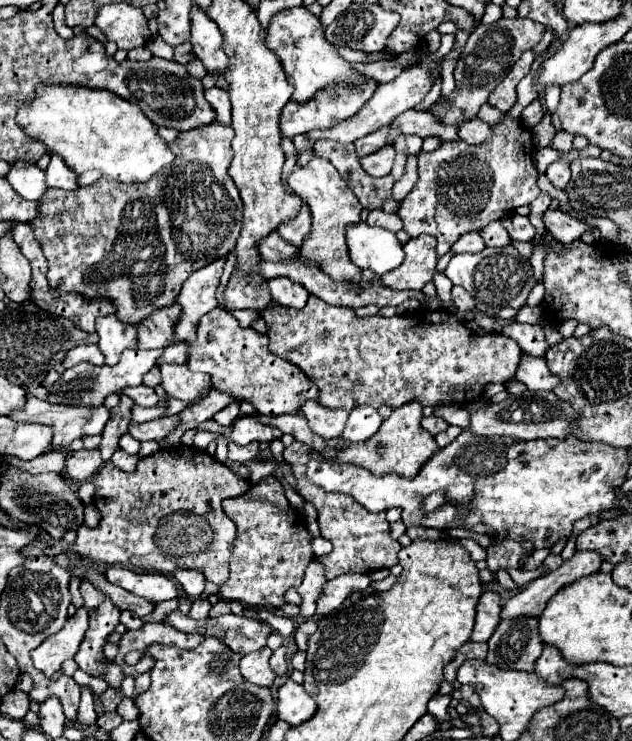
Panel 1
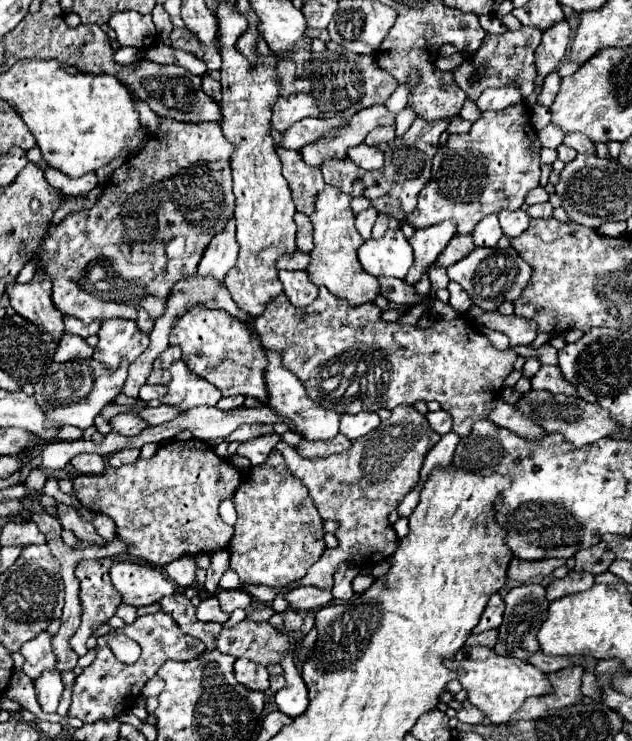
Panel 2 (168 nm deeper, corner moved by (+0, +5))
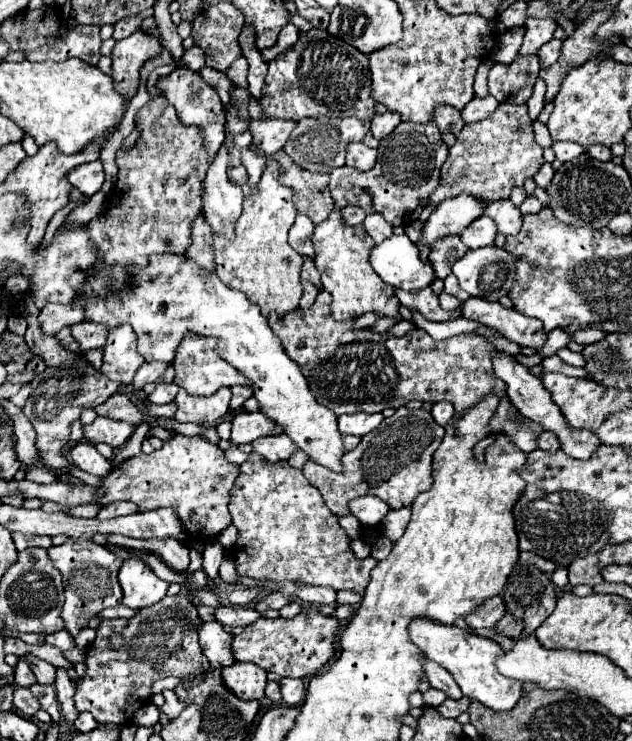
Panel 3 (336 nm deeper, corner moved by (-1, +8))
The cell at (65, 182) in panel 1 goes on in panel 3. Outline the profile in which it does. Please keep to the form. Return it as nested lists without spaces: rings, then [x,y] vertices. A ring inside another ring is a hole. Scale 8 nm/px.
[[[94,161],[94,163],[84,163],[84,165],[78,165],[68,181],[82,193],[82,195],[88,195],[92,197],[104,183],[104,169],[102,169],[102,163],[100,161]]]

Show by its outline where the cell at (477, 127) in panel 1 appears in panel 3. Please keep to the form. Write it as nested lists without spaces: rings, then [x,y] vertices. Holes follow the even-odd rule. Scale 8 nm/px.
[[[438,105],[434,111],[434,121],[436,121],[440,133],[454,133],[456,135],[464,127],[460,111],[450,105]]]

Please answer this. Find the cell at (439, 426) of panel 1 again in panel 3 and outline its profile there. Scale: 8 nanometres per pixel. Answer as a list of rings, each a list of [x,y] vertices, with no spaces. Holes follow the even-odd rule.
[[[448,401],[434,403],[434,407],[432,407],[432,417],[436,419],[438,425],[446,425],[452,415],[454,415],[454,407],[452,407]]]

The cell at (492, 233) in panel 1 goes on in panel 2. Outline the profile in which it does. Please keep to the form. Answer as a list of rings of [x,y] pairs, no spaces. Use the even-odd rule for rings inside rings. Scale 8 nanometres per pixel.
[[[487,216],[485,220],[481,220],[481,224],[477,224],[477,228],[471,232],[475,246],[497,246],[497,242],[501,240],[503,232],[499,226],[497,216]]]

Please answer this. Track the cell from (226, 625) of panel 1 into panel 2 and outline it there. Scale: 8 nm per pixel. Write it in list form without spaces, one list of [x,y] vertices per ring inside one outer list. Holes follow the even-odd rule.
[[[241,620],[233,628],[223,626],[217,636],[217,648],[235,658],[249,658],[263,666],[279,662],[285,650],[293,650],[293,636],[277,632],[269,622]]]

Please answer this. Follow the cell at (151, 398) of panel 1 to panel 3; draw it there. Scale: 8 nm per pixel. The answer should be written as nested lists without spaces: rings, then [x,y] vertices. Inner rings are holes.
[[[158,383],[156,389],[148,395],[148,401],[154,405],[162,405],[162,403],[170,403],[178,393],[178,385],[174,383]]]

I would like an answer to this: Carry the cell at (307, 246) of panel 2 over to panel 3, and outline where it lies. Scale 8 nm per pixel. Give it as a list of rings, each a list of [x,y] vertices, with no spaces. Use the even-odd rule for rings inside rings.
[[[298,215],[294,225],[290,227],[290,245],[308,259],[314,259],[314,247],[312,247],[312,231],[314,223],[306,215]]]

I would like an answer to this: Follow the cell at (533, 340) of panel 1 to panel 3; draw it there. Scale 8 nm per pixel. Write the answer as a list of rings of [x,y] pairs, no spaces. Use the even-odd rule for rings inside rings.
[[[470,297],[462,305],[462,317],[496,329],[506,339],[518,343],[520,347],[532,347],[540,351],[548,339],[542,329],[542,321],[518,313],[514,307],[502,307],[498,301],[482,301],[480,297]]]

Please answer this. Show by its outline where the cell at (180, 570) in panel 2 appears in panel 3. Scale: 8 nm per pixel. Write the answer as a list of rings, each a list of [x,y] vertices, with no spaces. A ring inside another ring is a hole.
[[[108,535],[108,543],[114,545],[126,545],[132,549],[148,549],[154,551],[170,569],[174,571],[186,571],[190,565],[190,549],[180,543],[174,537],[164,537],[164,539],[130,539],[130,537],[122,537],[122,535]]]

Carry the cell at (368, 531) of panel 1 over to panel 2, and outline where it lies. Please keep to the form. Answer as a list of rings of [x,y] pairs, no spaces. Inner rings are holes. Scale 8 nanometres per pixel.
[[[397,406],[393,408],[391,418],[383,420],[373,432],[369,432],[369,436],[353,440],[349,452],[327,458],[301,458],[287,442],[277,442],[277,450],[283,454],[289,470],[307,486],[319,514],[339,522],[339,528],[335,530],[339,546],[325,550],[309,568],[307,576],[295,582],[293,588],[333,588],[333,574],[339,564],[371,566],[375,562],[389,560],[395,554],[399,548],[399,538],[387,516],[397,510],[403,496],[419,482],[423,460],[439,438],[441,436],[429,428],[427,418],[413,406]]]

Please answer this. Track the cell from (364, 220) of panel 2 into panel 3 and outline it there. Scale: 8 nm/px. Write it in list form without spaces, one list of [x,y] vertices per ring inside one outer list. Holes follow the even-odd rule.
[[[344,207],[344,209],[342,209],[342,217],[344,217],[344,221],[346,221],[348,225],[358,225],[358,223],[364,221],[366,213],[364,213],[362,209],[356,209],[356,207]]]

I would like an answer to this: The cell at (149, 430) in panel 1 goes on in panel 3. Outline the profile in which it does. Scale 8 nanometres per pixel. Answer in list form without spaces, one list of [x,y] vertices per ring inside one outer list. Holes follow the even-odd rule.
[[[96,417],[94,423],[82,425],[82,431],[84,431],[84,439],[90,445],[106,443],[106,445],[118,449],[120,445],[124,445],[128,441],[128,437],[134,431],[134,425],[124,423],[124,421],[114,421],[108,417]]]

